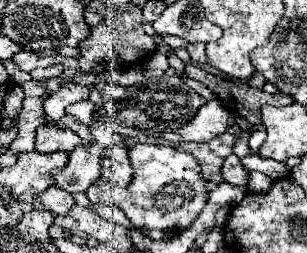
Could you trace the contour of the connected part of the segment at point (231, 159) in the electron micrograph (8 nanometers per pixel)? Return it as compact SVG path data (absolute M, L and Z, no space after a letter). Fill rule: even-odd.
M235 154L227 156L227 160L223 162L221 172L223 172L223 180L225 180L227 184L233 184L233 186L247 186L247 180L249 180L247 170L241 166L241 162L239 162L239 158L237 158Z

